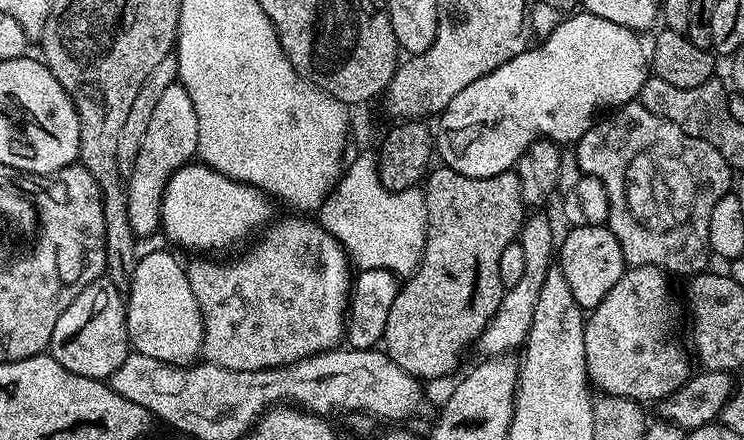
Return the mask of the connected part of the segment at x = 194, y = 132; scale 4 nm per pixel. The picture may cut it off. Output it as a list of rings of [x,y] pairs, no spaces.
[[[180,83],[168,87],[168,92],[158,98],[158,106],[154,106],[154,114],[150,118],[150,126],[146,126],[146,135],[142,137],[142,146],[138,146],[138,154],[134,158],[132,173],[126,177],[126,214],[130,216],[130,226],[136,237],[152,236],[160,228],[160,199],[164,196],[164,187],[168,179],[184,164],[189,163],[197,155],[198,118],[194,114],[194,102],[190,102],[190,94]]]

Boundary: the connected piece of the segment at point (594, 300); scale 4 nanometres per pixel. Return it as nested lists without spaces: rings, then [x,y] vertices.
[[[587,224],[581,228],[569,227],[567,231],[565,236],[563,233],[558,244],[558,266],[562,274],[566,274],[566,283],[574,294],[574,302],[578,302],[580,308],[591,310],[598,306],[598,302],[602,302],[602,298],[606,298],[606,294],[610,294],[610,290],[614,290],[614,282],[618,282],[618,278],[622,278],[626,270],[622,246],[618,246],[618,238],[614,238],[610,229],[602,224]]]

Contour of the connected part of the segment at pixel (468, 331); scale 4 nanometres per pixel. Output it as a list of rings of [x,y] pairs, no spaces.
[[[433,167],[422,184],[424,205],[428,211],[428,237],[424,240],[424,253],[416,271],[400,284],[400,293],[394,298],[394,306],[390,306],[390,314],[386,318],[386,330],[382,341],[383,351],[388,353],[389,358],[398,366],[402,366],[402,370],[406,370],[406,374],[415,376],[421,382],[440,380],[443,376],[450,375],[459,366],[460,355],[471,344],[473,347],[479,341],[486,326],[494,318],[506,291],[502,278],[498,278],[498,262],[502,259],[502,250],[506,250],[506,246],[510,246],[519,237],[520,227],[524,225],[526,219],[526,205],[522,198],[522,190],[518,186],[515,171],[509,170],[502,174],[494,174],[490,178],[470,178],[458,174],[453,168],[439,167]]]

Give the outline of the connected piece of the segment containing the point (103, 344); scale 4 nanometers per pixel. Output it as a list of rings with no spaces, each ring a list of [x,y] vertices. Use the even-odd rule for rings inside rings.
[[[106,278],[90,282],[90,286],[62,310],[62,318],[58,318],[54,326],[50,355],[74,374],[107,381],[114,370],[122,366],[129,351],[126,300],[121,289]]]

